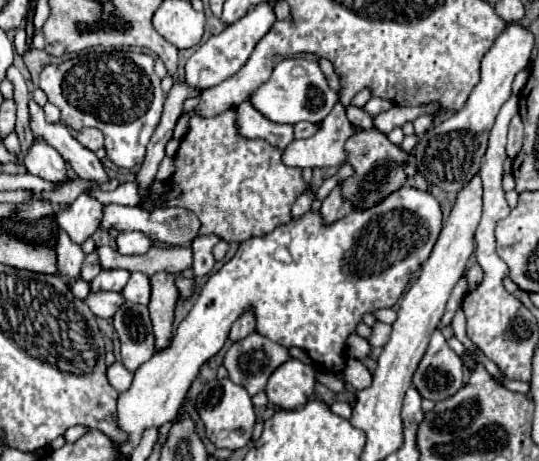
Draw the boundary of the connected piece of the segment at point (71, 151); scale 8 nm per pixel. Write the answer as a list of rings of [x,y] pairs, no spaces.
[[[34,99],[28,101],[28,111],[30,111],[30,129],[36,141],[46,141],[50,147],[54,147],[62,155],[62,159],[72,165],[78,177],[94,179],[98,183],[108,181],[108,175],[102,163],[98,161],[96,153],[80,145],[64,123],[48,123],[44,119],[44,109]]]

